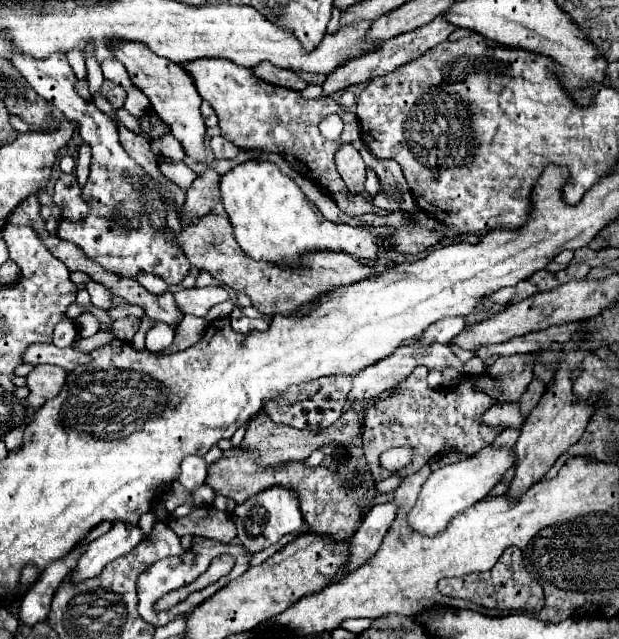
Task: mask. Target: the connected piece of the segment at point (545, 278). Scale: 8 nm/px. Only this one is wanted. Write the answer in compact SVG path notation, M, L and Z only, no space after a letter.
M539 270L539 272L535 272L529 280L531 280L535 286L539 286L539 290L553 290L553 288L559 286L559 280L557 280L555 274L549 272L549 270Z

